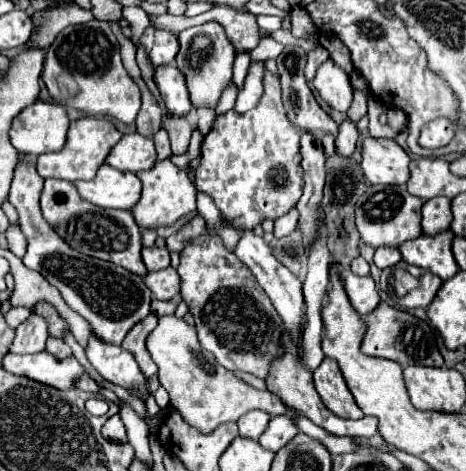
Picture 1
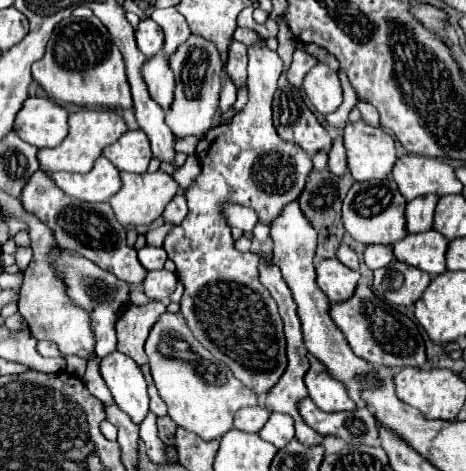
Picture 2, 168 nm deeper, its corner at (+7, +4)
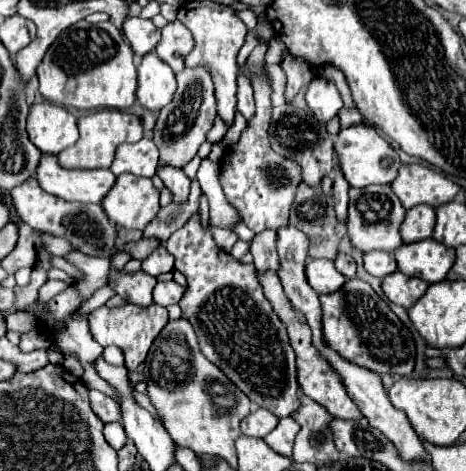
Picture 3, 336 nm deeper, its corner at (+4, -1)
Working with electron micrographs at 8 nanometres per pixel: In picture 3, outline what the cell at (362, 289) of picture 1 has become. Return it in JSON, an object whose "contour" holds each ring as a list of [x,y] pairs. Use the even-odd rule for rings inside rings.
{"contour":[[[309,260],[307,280],[309,280],[311,288],[315,288],[317,294],[331,294],[331,292],[339,290],[339,286],[343,286],[343,282],[347,282],[347,278],[343,278],[343,274],[339,274],[339,270],[335,268],[335,264],[331,260]]]}

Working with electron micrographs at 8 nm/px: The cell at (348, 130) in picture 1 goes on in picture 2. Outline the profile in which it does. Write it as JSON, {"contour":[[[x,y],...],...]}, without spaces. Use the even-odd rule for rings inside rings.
{"contour":[[[340,139],[334,141],[330,153],[328,153],[328,171],[334,173],[336,177],[342,177],[348,167],[346,167],[346,153],[344,153],[344,145]]]}

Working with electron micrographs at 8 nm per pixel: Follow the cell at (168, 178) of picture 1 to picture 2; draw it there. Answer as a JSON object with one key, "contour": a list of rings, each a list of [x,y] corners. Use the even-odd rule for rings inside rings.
{"contour":[[[122,171],[120,177],[122,177],[122,189],[112,199],[108,199],[120,225],[150,225],[154,219],[158,219],[162,215],[164,207],[178,193],[178,183],[162,171],[142,173],[142,175]]]}

